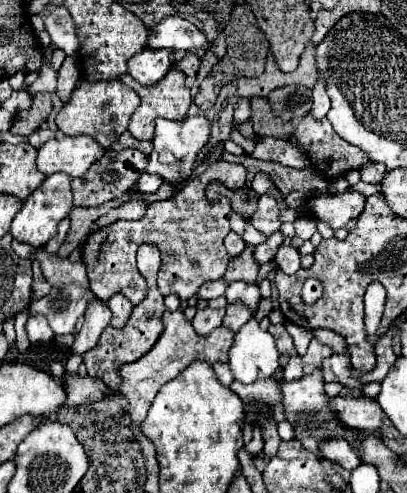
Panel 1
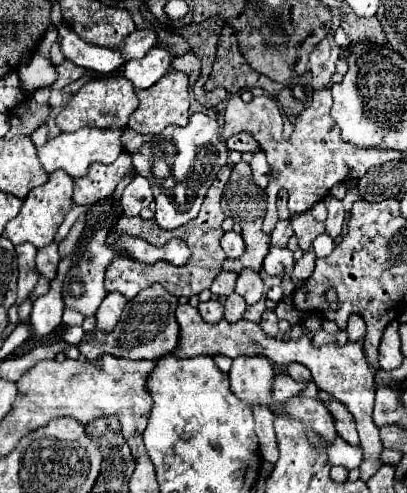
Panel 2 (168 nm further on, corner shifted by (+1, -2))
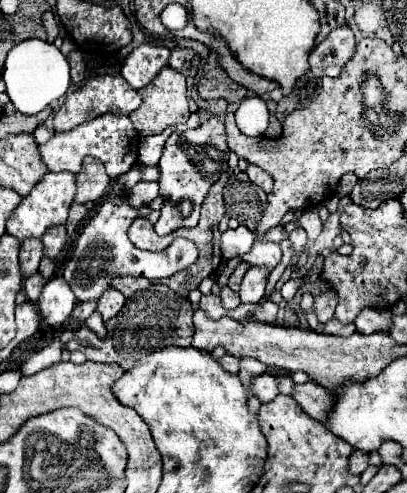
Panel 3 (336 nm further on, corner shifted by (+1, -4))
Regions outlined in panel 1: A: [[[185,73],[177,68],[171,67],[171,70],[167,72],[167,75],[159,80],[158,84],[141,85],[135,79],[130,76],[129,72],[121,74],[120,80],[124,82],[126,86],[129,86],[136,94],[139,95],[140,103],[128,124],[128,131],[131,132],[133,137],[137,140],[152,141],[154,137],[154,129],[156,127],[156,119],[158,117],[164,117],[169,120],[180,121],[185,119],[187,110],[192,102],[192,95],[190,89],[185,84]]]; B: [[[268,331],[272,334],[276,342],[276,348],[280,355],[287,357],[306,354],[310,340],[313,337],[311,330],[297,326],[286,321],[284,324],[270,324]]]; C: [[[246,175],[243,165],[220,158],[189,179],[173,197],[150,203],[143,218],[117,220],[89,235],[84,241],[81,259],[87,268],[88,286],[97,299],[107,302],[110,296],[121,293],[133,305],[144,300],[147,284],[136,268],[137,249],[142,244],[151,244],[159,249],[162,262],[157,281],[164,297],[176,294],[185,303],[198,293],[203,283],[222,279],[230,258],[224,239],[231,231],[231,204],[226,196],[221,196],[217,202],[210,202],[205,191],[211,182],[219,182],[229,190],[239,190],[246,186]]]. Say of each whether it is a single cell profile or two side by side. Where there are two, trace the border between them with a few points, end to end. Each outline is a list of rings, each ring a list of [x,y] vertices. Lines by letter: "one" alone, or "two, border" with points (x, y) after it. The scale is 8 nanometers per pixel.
A: one
B: two, border (284, 324), (284, 328), (292, 339), (296, 354)
C: one

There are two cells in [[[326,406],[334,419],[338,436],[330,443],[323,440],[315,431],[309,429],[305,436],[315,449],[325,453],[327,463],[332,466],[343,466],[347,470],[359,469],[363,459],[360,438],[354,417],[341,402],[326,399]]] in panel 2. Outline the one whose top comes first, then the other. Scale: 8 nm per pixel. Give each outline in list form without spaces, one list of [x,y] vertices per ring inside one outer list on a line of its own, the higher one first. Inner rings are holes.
[[[326,399],[326,406],[334,419],[336,419],[336,430],[340,438],[343,438],[350,446],[360,447],[360,438],[354,417],[341,402],[336,399]]]
[[[309,429],[305,433],[307,439],[315,449],[325,453],[327,463],[332,466],[343,466],[347,470],[359,469],[363,459],[362,448],[359,446],[350,446],[340,436],[336,436],[335,440],[330,443],[323,440],[315,431]]]

